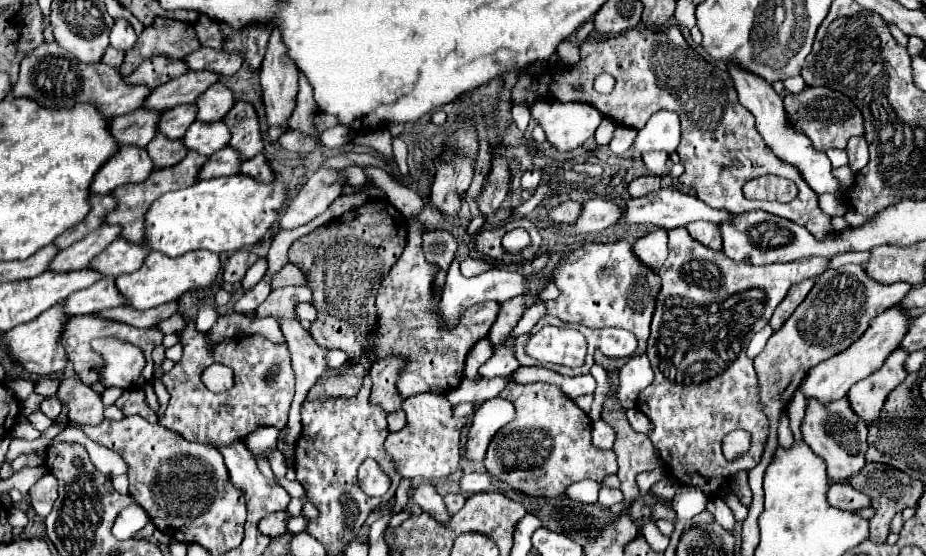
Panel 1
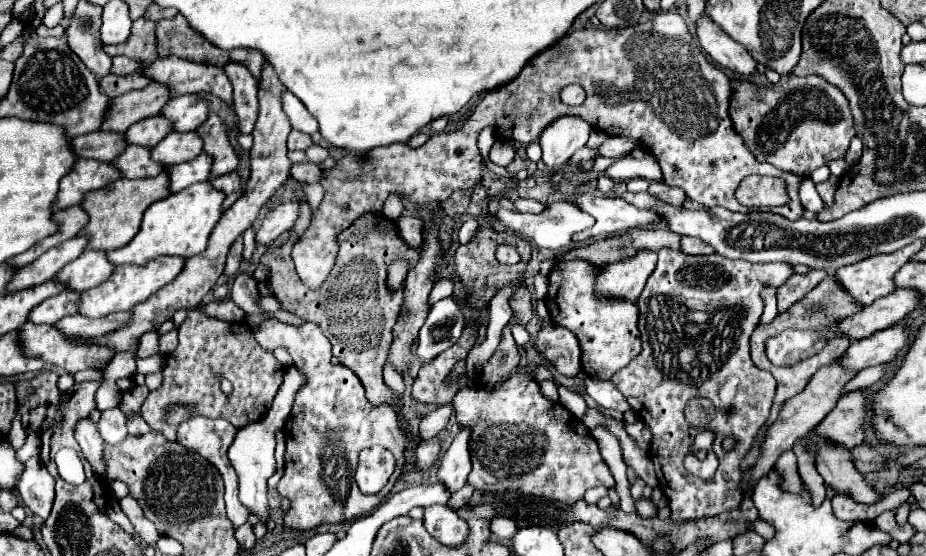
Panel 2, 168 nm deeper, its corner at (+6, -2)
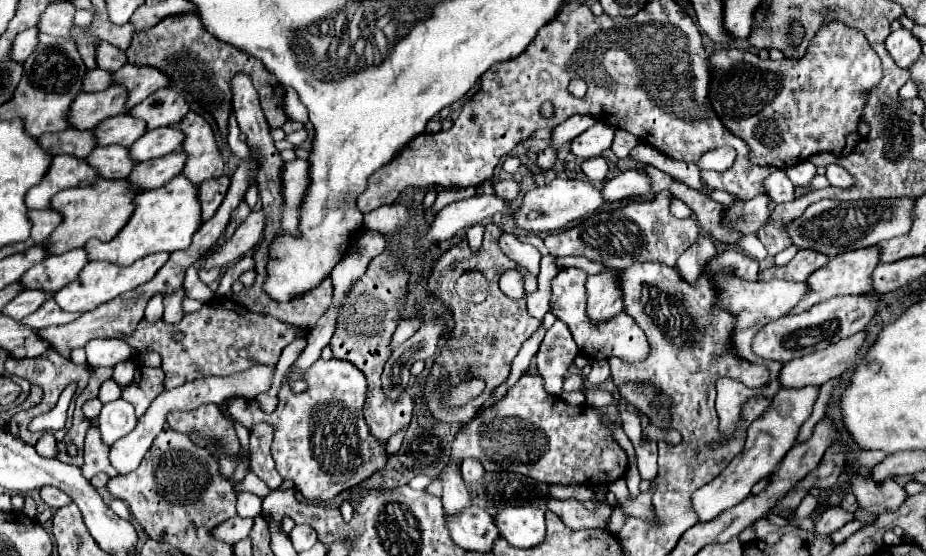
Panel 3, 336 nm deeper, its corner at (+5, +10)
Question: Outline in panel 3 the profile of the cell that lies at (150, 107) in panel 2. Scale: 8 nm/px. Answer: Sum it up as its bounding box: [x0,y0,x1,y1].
[71,86,129,130]

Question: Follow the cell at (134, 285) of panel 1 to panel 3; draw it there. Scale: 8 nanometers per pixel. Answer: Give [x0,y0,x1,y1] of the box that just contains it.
[55,252,169,312]

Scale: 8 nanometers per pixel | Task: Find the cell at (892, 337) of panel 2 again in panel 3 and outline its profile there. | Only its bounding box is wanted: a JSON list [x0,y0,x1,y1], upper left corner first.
[781,332,867,386]

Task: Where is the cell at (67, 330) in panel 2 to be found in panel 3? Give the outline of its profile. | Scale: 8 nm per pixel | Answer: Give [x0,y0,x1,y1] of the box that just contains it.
[21,300,81,328]

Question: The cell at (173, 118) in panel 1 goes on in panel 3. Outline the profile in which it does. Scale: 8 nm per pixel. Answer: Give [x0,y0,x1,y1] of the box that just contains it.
[93,114,147,146]

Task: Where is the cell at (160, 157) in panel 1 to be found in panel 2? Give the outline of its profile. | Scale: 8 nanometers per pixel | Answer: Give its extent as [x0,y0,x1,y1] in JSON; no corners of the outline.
[112,146,162,180]

